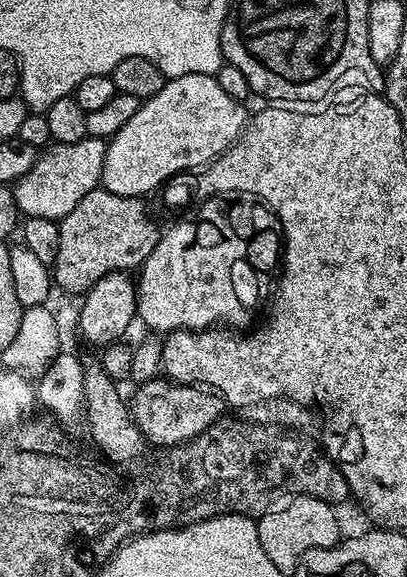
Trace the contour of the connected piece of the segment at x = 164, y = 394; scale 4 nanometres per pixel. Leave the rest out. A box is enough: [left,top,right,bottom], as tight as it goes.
[129,377,224,449]

